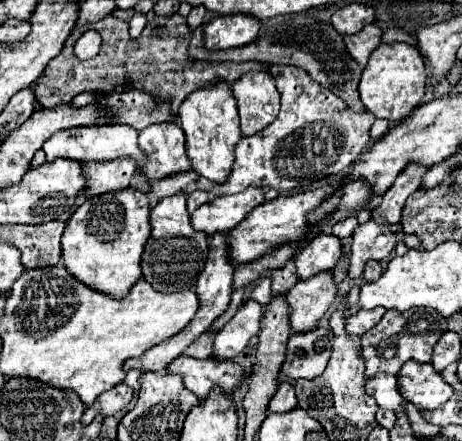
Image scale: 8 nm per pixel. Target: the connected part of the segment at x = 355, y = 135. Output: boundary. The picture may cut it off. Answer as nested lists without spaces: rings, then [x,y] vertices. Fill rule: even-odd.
[[[273,64],[269,72],[275,78],[277,90],[281,94],[281,112],[273,124],[253,136],[243,136],[243,142],[237,142],[235,162],[229,178],[223,184],[215,184],[207,178],[201,178],[195,170],[173,174],[173,178],[159,178],[157,182],[147,178],[151,192],[157,198],[165,198],[177,192],[191,194],[197,188],[215,196],[237,194],[247,186],[269,186],[279,192],[297,188],[305,190],[317,186],[319,180],[325,180],[329,176],[341,176],[343,168],[355,162],[359,154],[367,150],[371,142],[369,130],[375,122],[373,114],[351,112],[341,98],[309,78],[305,70]]]

